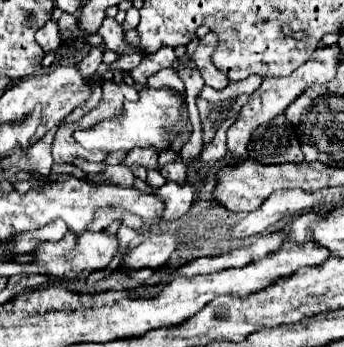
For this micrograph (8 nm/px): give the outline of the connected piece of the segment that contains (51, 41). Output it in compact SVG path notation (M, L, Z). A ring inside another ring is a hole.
M51 19L45 27L41 27L37 31L37 43L43 47L45 53L49 51L57 51L59 45L61 45L61 39L59 39L59 29L57 29L57 23Z

